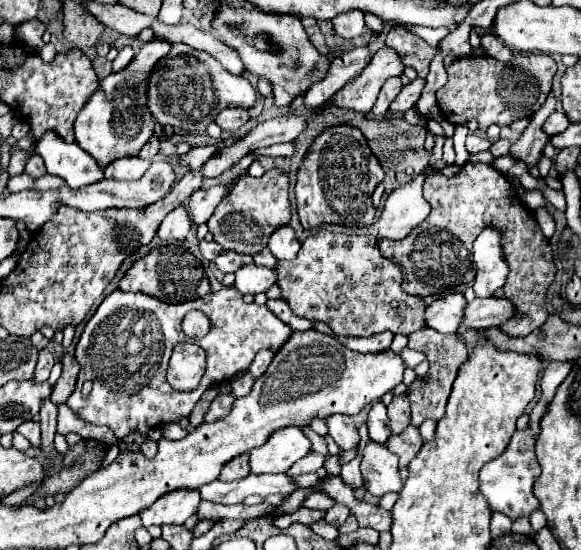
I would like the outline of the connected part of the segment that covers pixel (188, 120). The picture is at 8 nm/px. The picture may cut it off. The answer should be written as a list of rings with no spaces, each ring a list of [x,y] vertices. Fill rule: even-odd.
[[[176,43],[162,63],[152,69],[148,77],[148,109],[162,123],[186,133],[204,133],[214,117],[226,107],[252,107],[258,93],[242,75],[228,73],[206,51],[192,49],[190,45]],[[188,89],[192,95],[188,95]],[[192,97],[192,99],[188,99]]]

